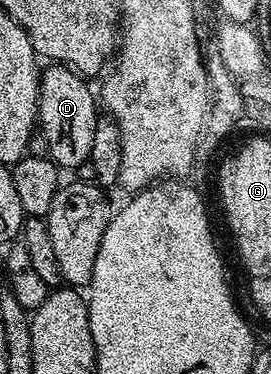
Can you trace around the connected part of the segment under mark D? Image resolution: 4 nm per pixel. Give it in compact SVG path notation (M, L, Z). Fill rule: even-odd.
M51 63L50 68L41 73L38 82L38 124L40 136L48 140L49 159L59 169L74 170L90 158L92 150L92 134L96 134L96 126L100 119L99 105L96 96L90 93L85 79L73 72L64 64ZM94 100L95 104L94 105Z

